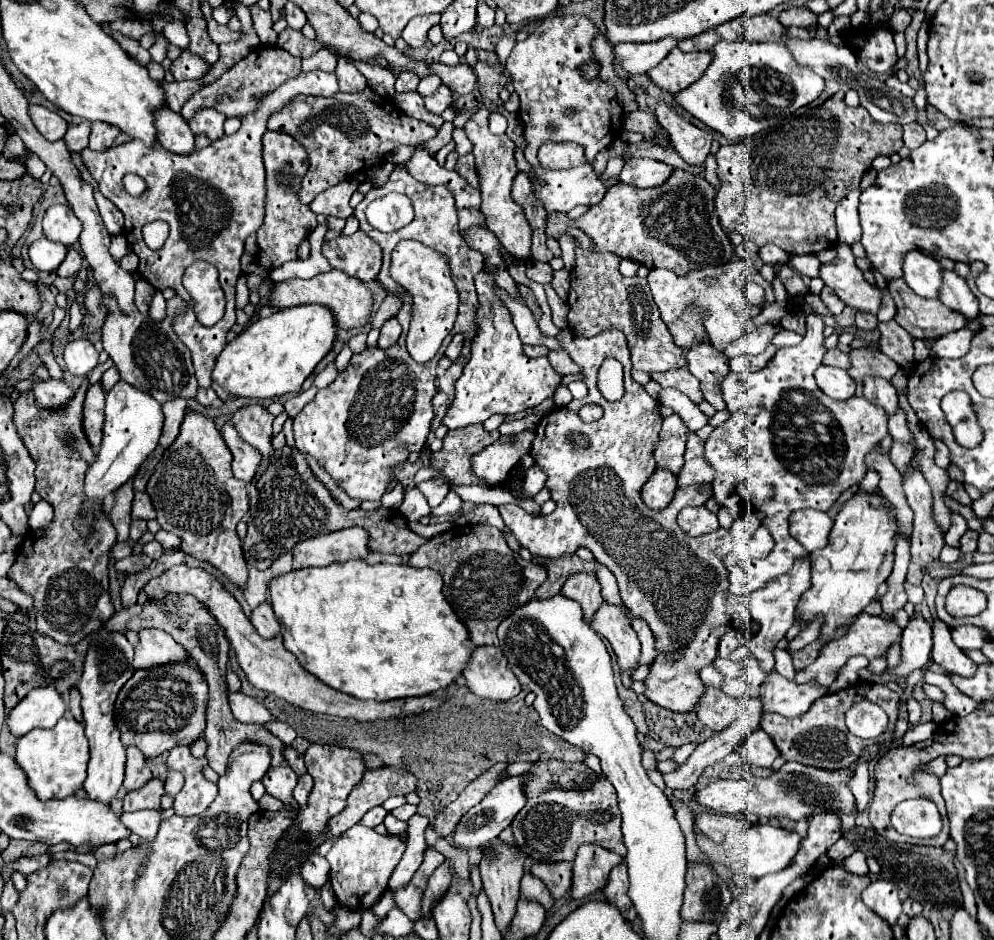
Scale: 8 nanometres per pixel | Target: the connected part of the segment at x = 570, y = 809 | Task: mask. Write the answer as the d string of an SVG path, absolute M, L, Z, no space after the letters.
M608 779L592 783L590 791L564 791L550 789L540 797L528 799L528 805L512 821L512 833L518 847L532 861L574 861L576 851L582 843L596 843L604 849L626 857L620 831L620 809L616 791Z

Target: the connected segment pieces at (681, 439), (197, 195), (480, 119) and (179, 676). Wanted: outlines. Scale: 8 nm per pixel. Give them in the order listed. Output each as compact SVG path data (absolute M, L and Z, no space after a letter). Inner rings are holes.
M676 413L670 417L664 417L660 441L654 451L654 459L656 459L658 469L666 469L672 475L678 475L682 471L686 433L688 433L688 427L682 423L682 419Z
M334 71L300 73L300 77L294 77L274 93L268 93L260 109L252 117L242 119L242 127L234 135L226 135L220 141L216 141L214 155L212 145L188 155L176 155L172 151L166 151L160 143L148 147L138 139L130 139L104 151L92 151L88 147L82 149L82 161L92 173L92 177L100 183L102 195L108 197L126 217L124 235L132 245L132 251L140 259L138 273L142 275L142 279L146 279L156 289L166 287L176 289L176 293L188 303L186 315L180 315L174 321L174 331L180 337L180 341L192 351L196 379L198 385L204 389L208 389L212 383L210 375L216 357L222 353L226 345L226 333L236 323L234 287L242 273L240 257L244 253L244 241L250 235L254 235L264 221L266 171L262 165L262 133L266 131L268 117L296 95L332 97L338 91L340 83ZM128 171L140 175L148 183L148 193L144 197L132 197L124 191L122 177ZM156 219L162 219L170 225L170 235L162 249L152 251L142 241L142 227ZM194 261L208 261L220 273L220 283L226 297L226 313L212 327L204 327L202 323L198 323L196 315L192 315L192 297L182 285L182 275Z
M480 109L464 125L464 131L466 131L468 139L472 139L472 143L474 143L472 153L476 157L476 169L478 169L478 175L480 175L480 193L482 193L480 211L486 217L486 225L496 233L496 237L500 237L504 247L514 257L528 259L532 229L530 229L524 213L522 213L520 205L514 203L512 197L510 197L512 179L518 173L516 161L514 161L514 141L506 135L500 135L500 137L492 135L490 129L488 129L488 115L490 115L490 109Z
M172 665L172 669L140 669L136 671L120 697L116 699L116 727L124 747L136 747L146 759L158 757L176 745L190 745L204 731L204 711L208 685L200 669Z

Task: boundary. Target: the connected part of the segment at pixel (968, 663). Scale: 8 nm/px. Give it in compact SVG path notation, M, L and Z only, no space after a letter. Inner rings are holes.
M932 617L932 629L934 629L934 649L932 649L932 659L946 671L960 675L960 677L974 677L978 671L978 665L966 657L952 641L950 629L944 621L938 617Z

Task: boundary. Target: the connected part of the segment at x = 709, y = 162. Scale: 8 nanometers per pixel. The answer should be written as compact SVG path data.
M710 153L706 159L704 177L714 187L715 193L717 193L720 188L720 181L717 177L716 170L717 163L715 156Z

